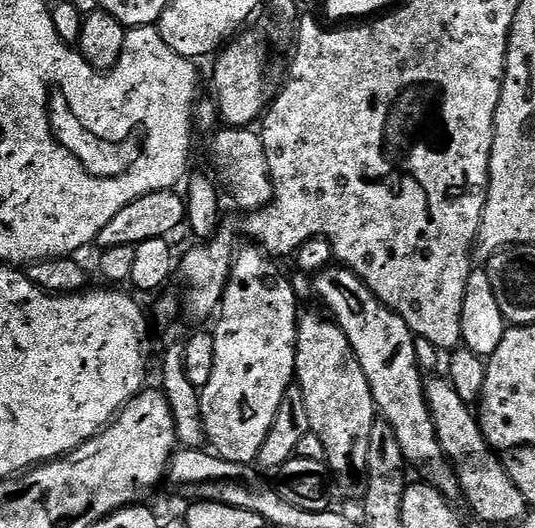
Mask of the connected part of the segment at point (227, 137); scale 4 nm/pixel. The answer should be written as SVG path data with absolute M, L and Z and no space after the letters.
M224 127L218 129L209 148L216 183L233 200L234 204L250 214L265 209L273 201L273 182L267 168L265 145L260 133L248 127Z

